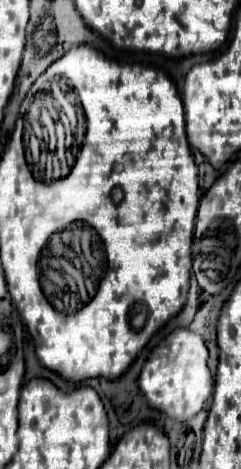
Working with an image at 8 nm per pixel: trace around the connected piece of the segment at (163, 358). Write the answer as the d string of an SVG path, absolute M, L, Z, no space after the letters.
M175 329L165 339L167 347L157 347L141 369L139 389L149 407L175 421L187 421L209 407L213 395L213 377L207 367L207 347L203 339L189 329Z

